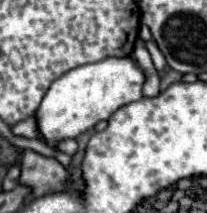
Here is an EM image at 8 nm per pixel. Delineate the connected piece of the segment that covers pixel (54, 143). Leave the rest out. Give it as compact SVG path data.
M108 57L98 63L88 63L80 69L72 69L56 79L46 91L40 107L34 111L36 127L48 147L58 147L60 141L76 139L80 133L92 129L98 121L110 119L120 107L138 101L142 97L144 73L130 57Z

